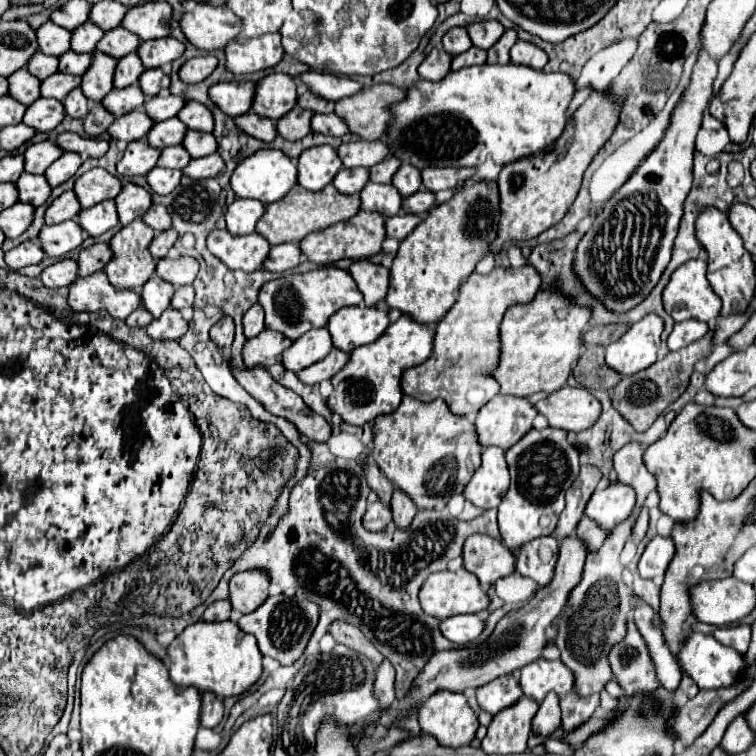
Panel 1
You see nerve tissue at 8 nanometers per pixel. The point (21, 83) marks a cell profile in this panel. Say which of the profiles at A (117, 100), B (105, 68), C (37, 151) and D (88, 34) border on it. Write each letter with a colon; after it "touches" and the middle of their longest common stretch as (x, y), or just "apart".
A: apart
B: apart
C: apart
D: apart

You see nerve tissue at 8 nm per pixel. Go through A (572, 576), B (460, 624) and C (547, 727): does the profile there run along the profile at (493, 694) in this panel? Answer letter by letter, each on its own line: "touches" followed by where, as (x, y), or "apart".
A: touches (494, 679)
B: apart
C: apart

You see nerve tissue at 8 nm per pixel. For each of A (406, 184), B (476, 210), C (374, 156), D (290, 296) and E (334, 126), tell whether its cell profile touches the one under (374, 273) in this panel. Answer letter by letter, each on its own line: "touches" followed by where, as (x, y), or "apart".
A: apart
B: touches (389, 284)
C: apart
D: touches (356, 285)
E: apart

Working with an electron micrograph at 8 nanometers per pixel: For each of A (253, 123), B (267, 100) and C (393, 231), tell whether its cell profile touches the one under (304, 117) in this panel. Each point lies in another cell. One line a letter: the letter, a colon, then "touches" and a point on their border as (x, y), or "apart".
A: touches (275, 128)
B: touches (285, 114)
C: apart

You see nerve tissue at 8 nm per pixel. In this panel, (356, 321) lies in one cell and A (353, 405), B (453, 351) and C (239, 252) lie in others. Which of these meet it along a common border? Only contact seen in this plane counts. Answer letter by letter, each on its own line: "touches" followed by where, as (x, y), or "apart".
A: touches (370, 342)
B: apart
C: apart

